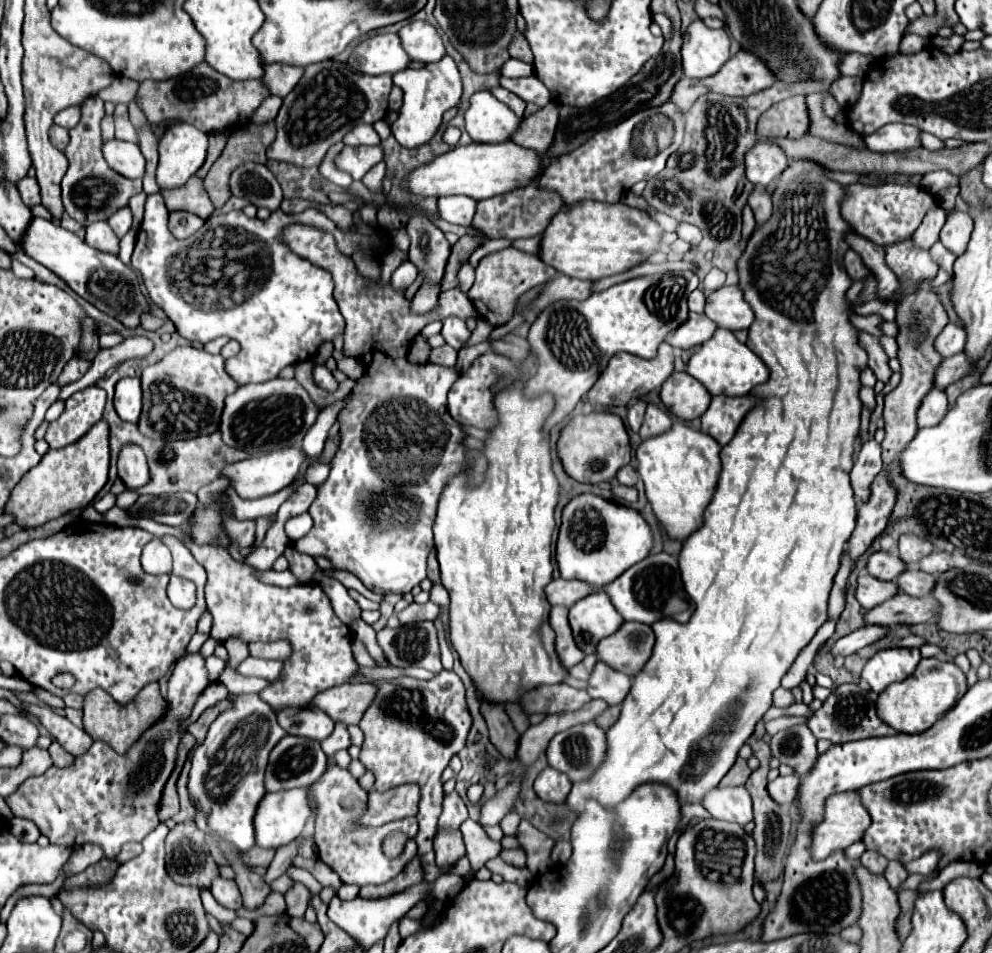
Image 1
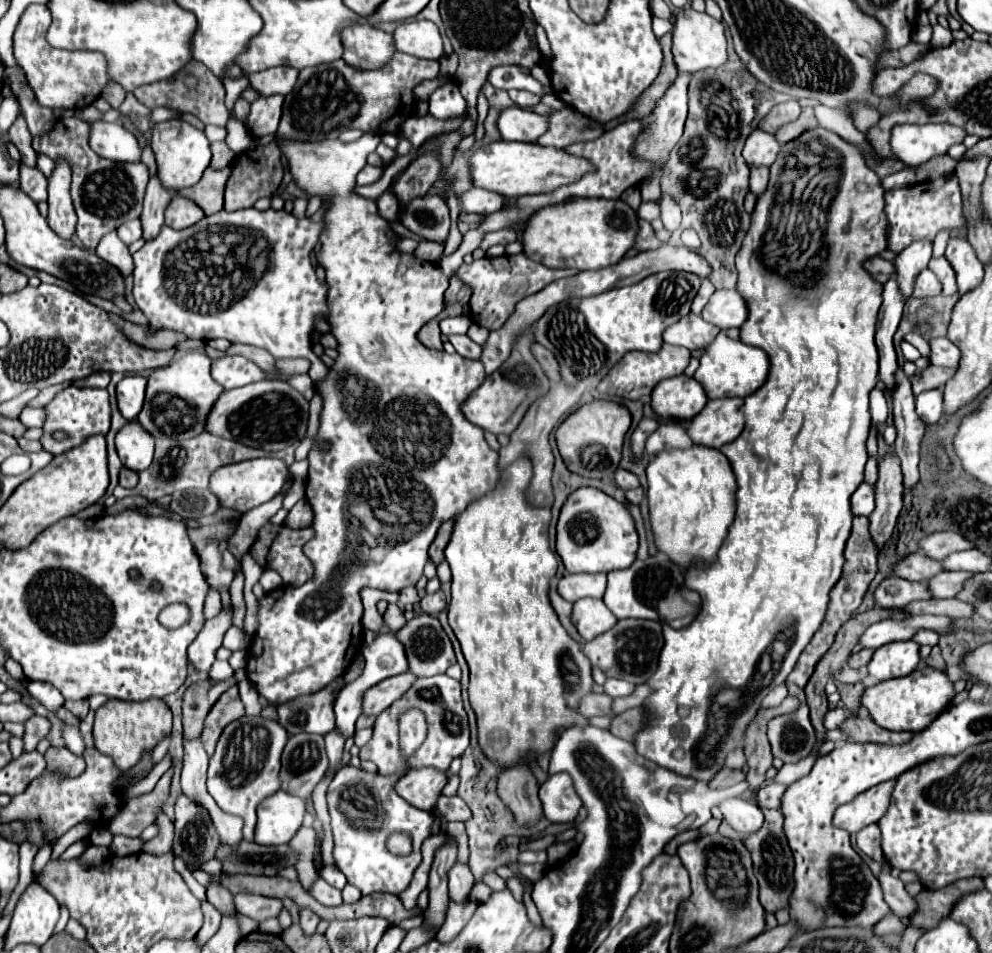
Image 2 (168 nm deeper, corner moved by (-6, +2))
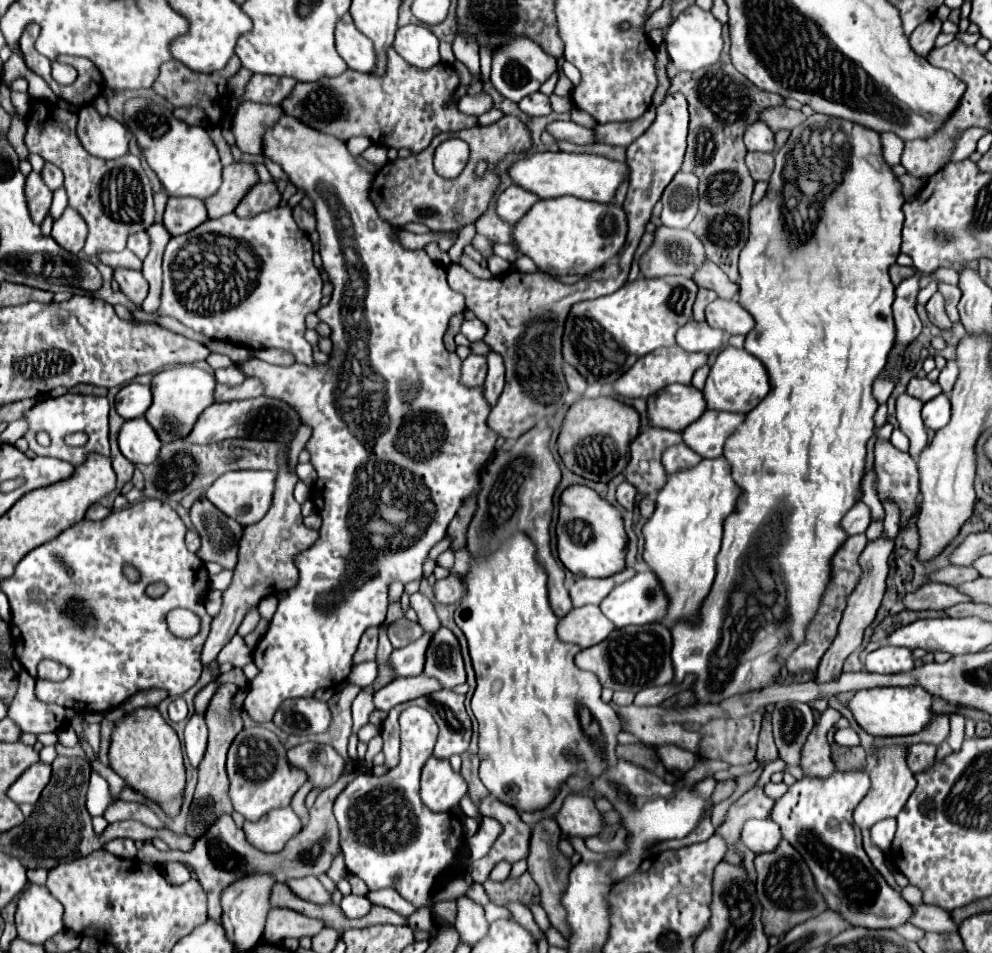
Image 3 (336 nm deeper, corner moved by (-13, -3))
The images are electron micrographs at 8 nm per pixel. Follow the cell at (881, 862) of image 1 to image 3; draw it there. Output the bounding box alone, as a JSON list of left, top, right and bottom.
[910,906,958,932]

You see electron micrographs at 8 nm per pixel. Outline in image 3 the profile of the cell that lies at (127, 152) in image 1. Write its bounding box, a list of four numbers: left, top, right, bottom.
[76,106,128,160]

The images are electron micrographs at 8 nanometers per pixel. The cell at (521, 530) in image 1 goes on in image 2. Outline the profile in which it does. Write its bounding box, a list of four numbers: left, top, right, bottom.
[445,457,593,767]

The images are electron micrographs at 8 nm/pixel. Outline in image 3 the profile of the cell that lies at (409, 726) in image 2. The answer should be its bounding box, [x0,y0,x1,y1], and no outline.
[334,706,464,910]

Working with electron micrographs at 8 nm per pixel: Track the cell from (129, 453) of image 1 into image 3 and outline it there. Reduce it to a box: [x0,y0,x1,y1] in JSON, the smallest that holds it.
[118,418,160,464]

